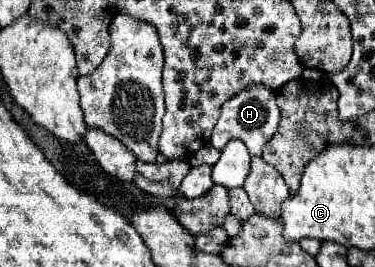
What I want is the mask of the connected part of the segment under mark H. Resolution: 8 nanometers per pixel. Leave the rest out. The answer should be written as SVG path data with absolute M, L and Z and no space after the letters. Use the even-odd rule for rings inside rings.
M250 86L246 90L242 90L240 94L236 94L234 98L230 98L230 102L226 102L226 106L222 106L222 114L212 130L212 146L222 150L230 140L238 138L246 144L248 152L252 156L260 156L264 144L274 136L276 128L278 128L278 120L280 120L280 110L276 106L276 98L272 90L266 90L266 86Z

